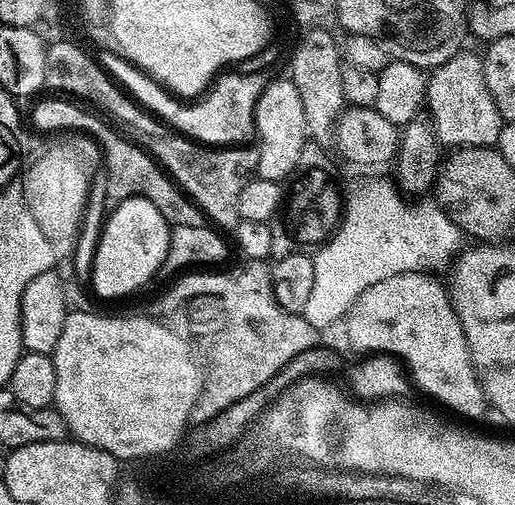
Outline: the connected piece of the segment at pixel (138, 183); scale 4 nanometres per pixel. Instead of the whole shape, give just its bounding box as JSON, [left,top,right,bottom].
[31,100,205,226]

